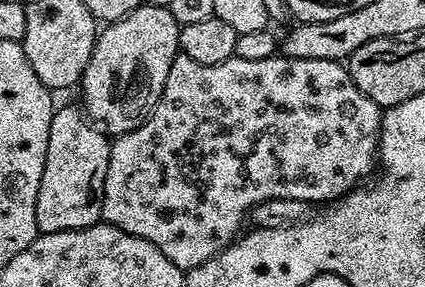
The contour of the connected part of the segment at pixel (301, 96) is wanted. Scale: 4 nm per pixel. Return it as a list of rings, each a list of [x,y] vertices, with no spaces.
[[[179,55],[171,63],[171,71],[167,71],[163,95],[148,119],[135,131],[112,138],[101,196],[101,221],[106,225],[119,227],[131,235],[139,235],[139,239],[147,239],[147,243],[155,243],[155,247],[159,247],[159,251],[163,251],[163,255],[167,255],[167,259],[171,259],[171,263],[175,263],[175,267],[182,271],[194,269],[233,244],[242,232],[241,224],[246,224],[255,206],[265,200],[295,199],[312,203],[332,203],[352,189],[358,188],[366,180],[364,177],[378,164],[382,116],[382,110],[377,104],[364,97],[359,87],[355,87],[348,68],[340,61],[295,59],[284,55],[274,55],[265,59],[231,56],[223,63],[208,65],[195,63],[195,59]]]

